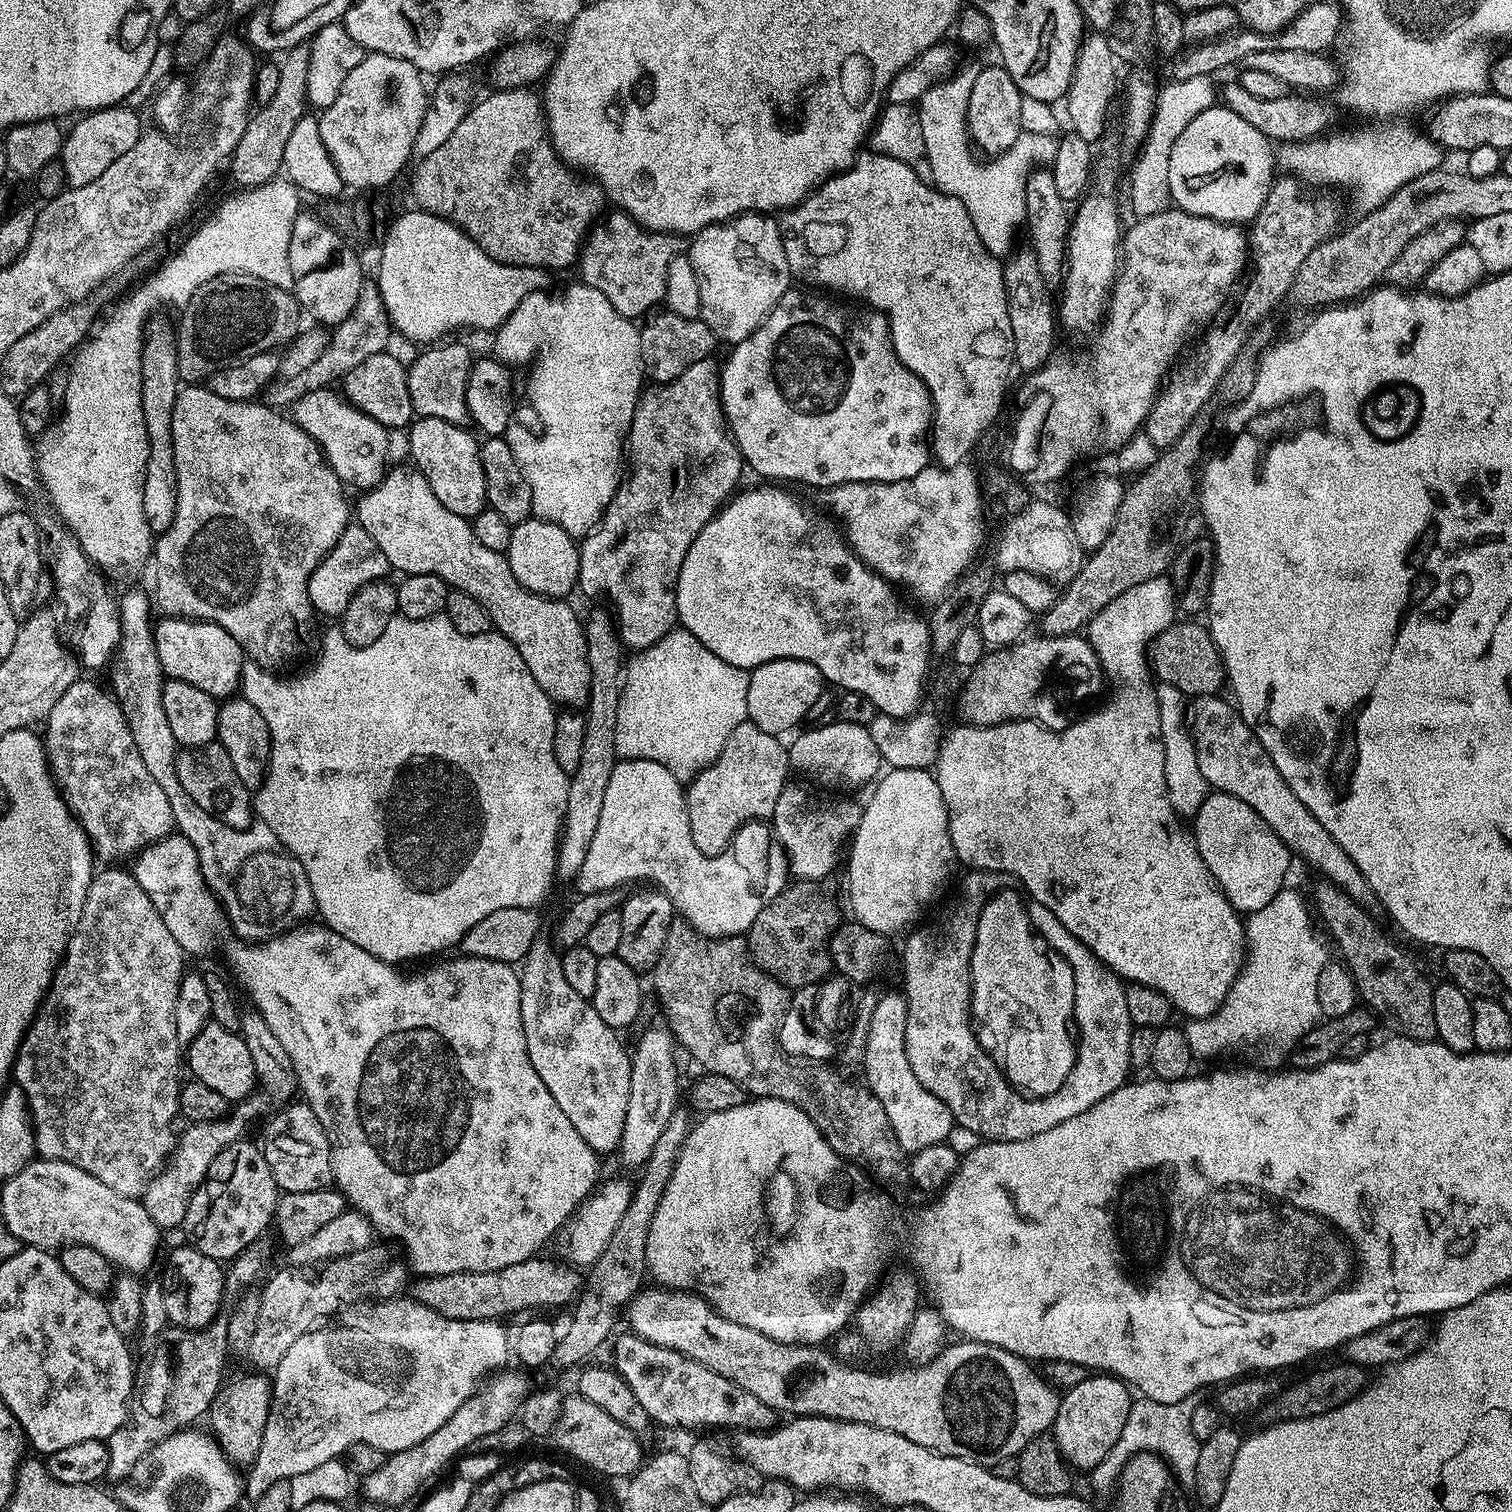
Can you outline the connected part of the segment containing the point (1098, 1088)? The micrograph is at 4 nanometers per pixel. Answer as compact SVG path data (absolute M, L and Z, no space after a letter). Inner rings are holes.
M979 870L969 871L967 875L952 901L929 924L921 923L907 933L902 987L908 1002L908 1017L902 1026L904 1053L918 1082L922 1082L934 1098L946 1102L959 1127L974 1130L974 1134L988 1142L1034 1138L1046 1134L1046 1130L1054 1130L1054 1126L1069 1118L1078 1118L1078 1114L1114 1094L1114 1090L1129 1079L1134 1025L1124 997L1126 988L1119 977L1109 972L1085 944L1046 910L1046 906L1029 903L1027 917L1035 933L1073 970L1072 1020L1078 1039L1074 1066L1066 1082L1062 1082L1054 1094L1031 1097L1013 1088L978 1042L971 1015L971 952L979 914L989 897L1001 891L1010 877L1005 872Z

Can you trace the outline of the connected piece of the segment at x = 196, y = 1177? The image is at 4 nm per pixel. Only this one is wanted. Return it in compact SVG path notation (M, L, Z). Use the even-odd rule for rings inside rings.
M250 1095L239 1101L227 1113L226 1118L197 1124L189 1123L188 1129L184 1133L182 1131L179 1133L178 1143L173 1147L171 1156L168 1157L164 1167L152 1177L142 1197L146 1214L154 1218L154 1222L160 1229L179 1229L183 1225L186 1210L190 1206L190 1198L196 1193L197 1186L209 1179L211 1172L208 1171L214 1168L218 1154L222 1154L226 1146L230 1146L245 1135L244 1127L247 1124L254 1123L260 1115L263 1117L269 1111L267 1103L269 1104L269 1101L263 1095Z

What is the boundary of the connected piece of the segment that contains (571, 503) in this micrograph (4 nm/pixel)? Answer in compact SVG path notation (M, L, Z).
M583 282L575 283L570 285L561 296L551 296L551 291L548 290L526 294L526 298L522 298L522 302L518 302L518 310L514 310L514 314L510 314L510 318L506 318L506 322L495 329L496 352L494 352L494 356L505 365L513 366L512 364L526 363L536 352L536 365L533 366L532 377L528 380L528 400L532 403L537 418L540 419L540 428L544 433L541 434L540 440L534 441L533 444L513 443L514 458L518 462L526 482L530 482L532 516L535 519L550 522L554 526L562 526L562 530L566 530L566 534L570 534L573 538L583 538L599 524L614 498L616 489L622 483L622 441L627 437L628 428L634 418L636 404L642 395L640 376L642 380L644 363L642 362L640 328L637 325L632 325L635 323L629 317L618 314L618 310L614 310L614 306L610 306L610 298L606 298L606 294L602 294L602 290L594 290L594 286L586 286Z

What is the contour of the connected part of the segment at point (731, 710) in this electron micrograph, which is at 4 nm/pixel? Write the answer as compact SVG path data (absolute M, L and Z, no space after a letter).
M677 626L671 632L667 632L663 638L656 644L651 644L649 648L637 651L632 661L627 661L626 671L622 676L622 687L620 689L620 705L618 706L618 744L622 749L623 755L627 759L650 759L654 762L661 763L674 774L674 778L681 782L690 782L703 768L712 764L718 758L718 754L722 754L724 743L730 738L730 734L734 734L734 730L739 724L748 720L748 707L746 706L746 690L748 689L748 672L738 666L730 666L730 662L722 662L722 658L718 658L718 654L710 654L710 650L706 650L706 646L702 646L702 642L698 642L698 638L694 638L694 634L685 632L683 628Z

